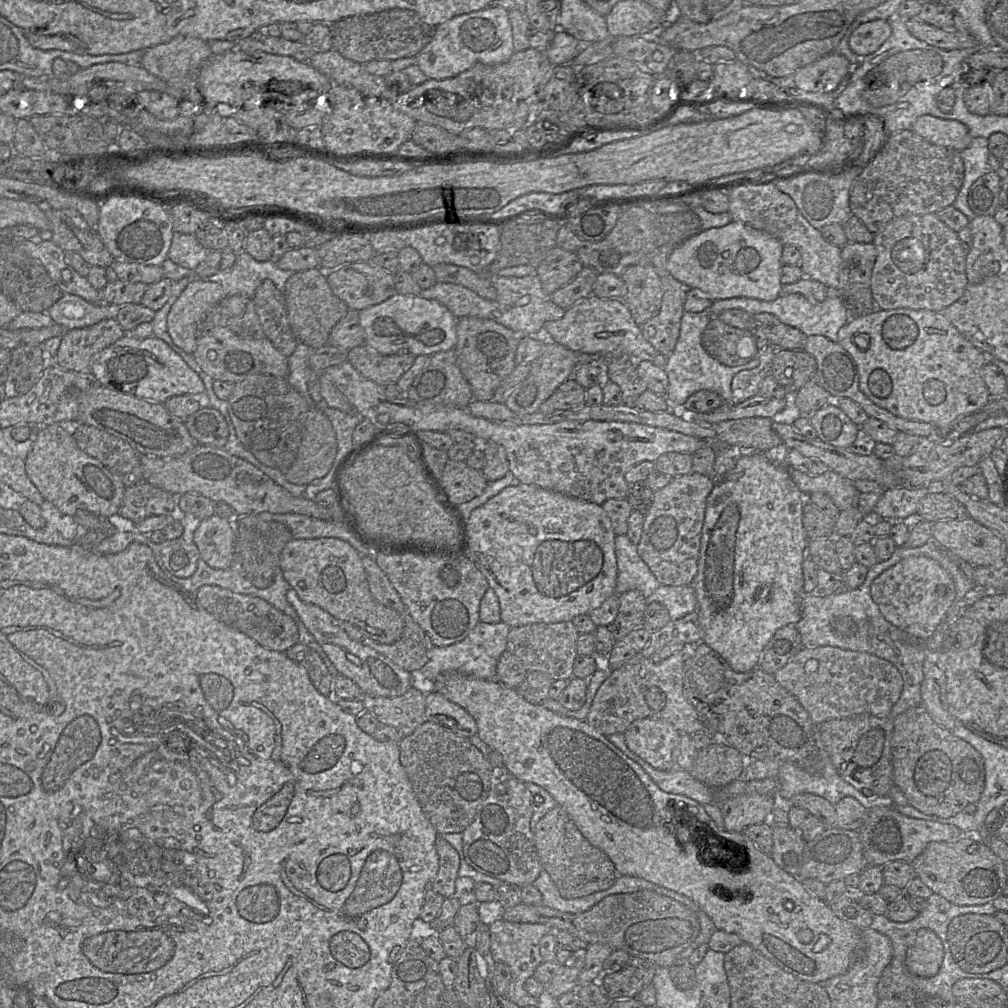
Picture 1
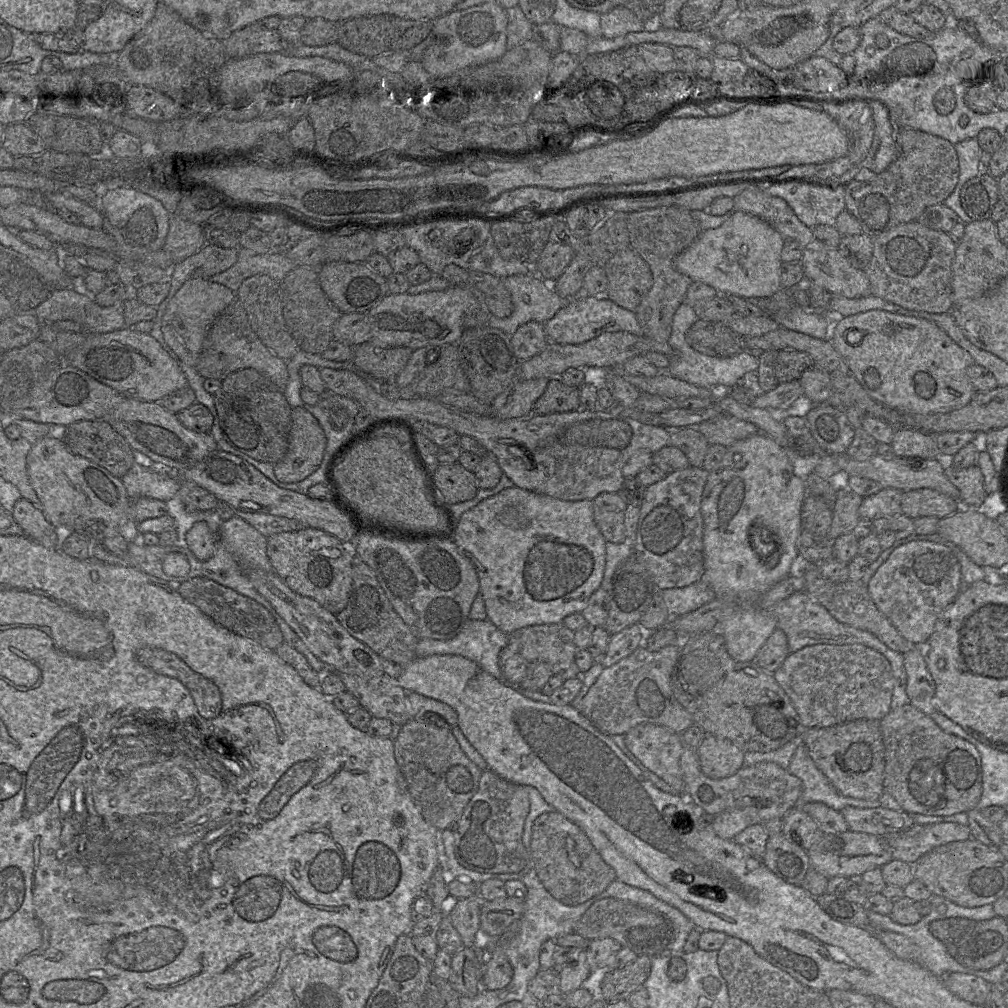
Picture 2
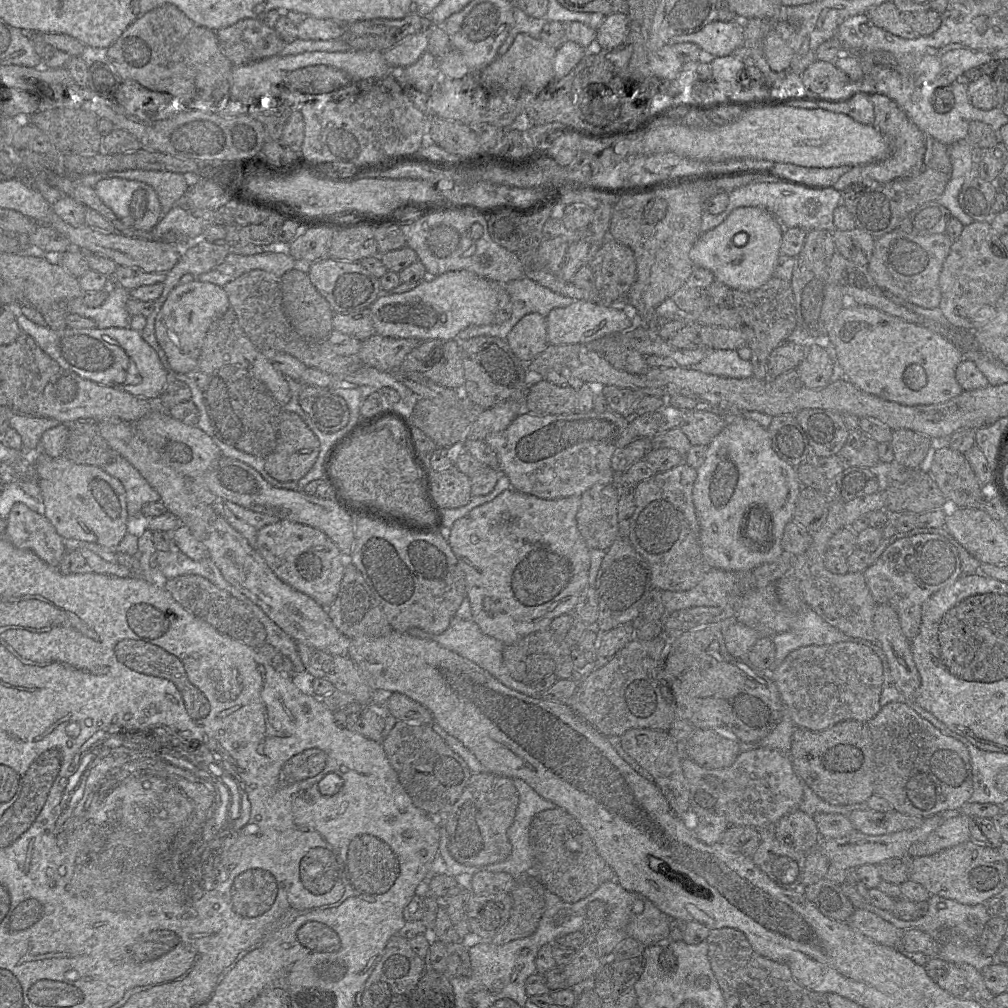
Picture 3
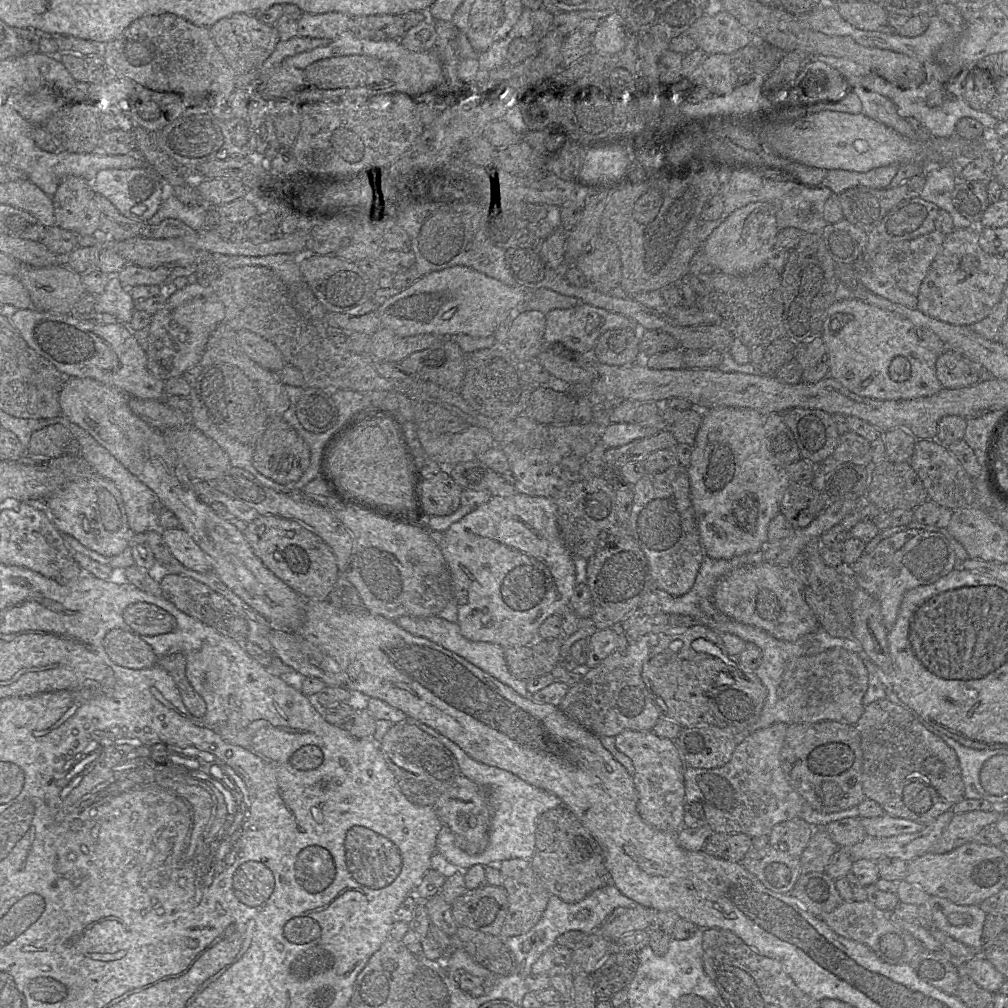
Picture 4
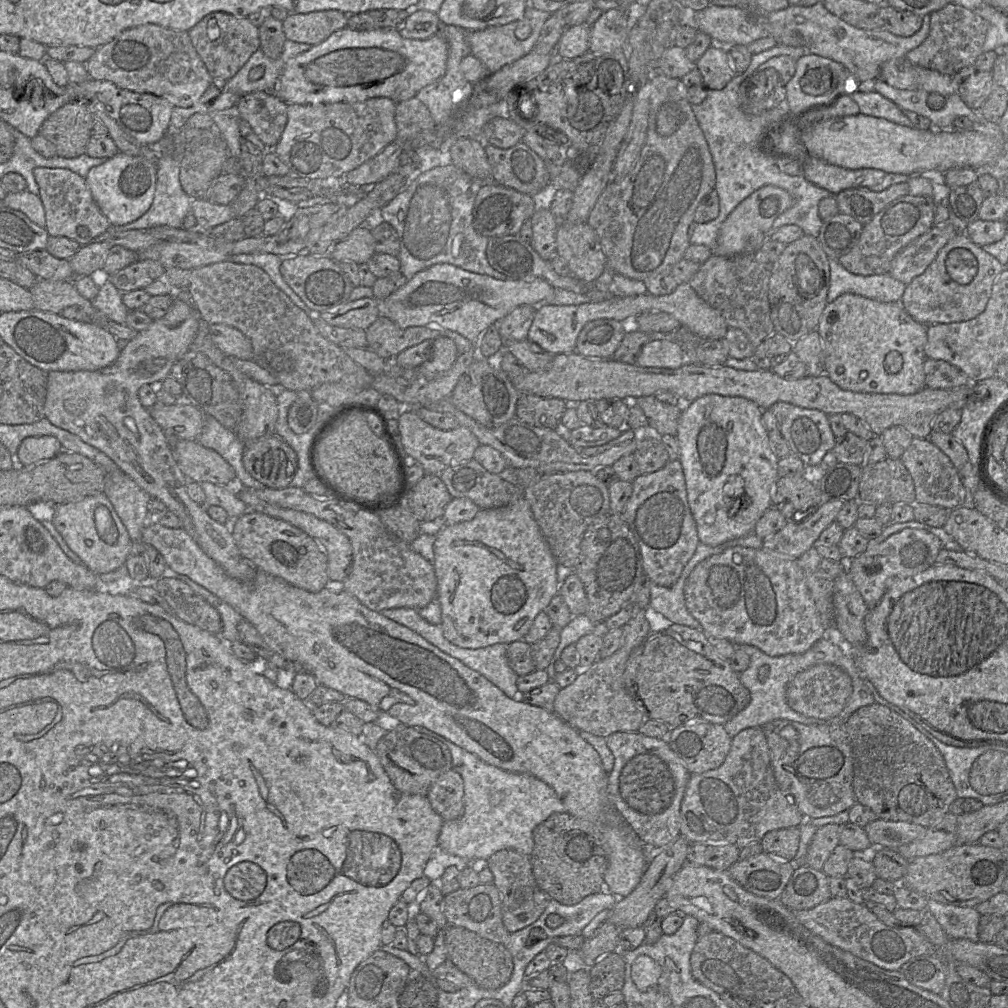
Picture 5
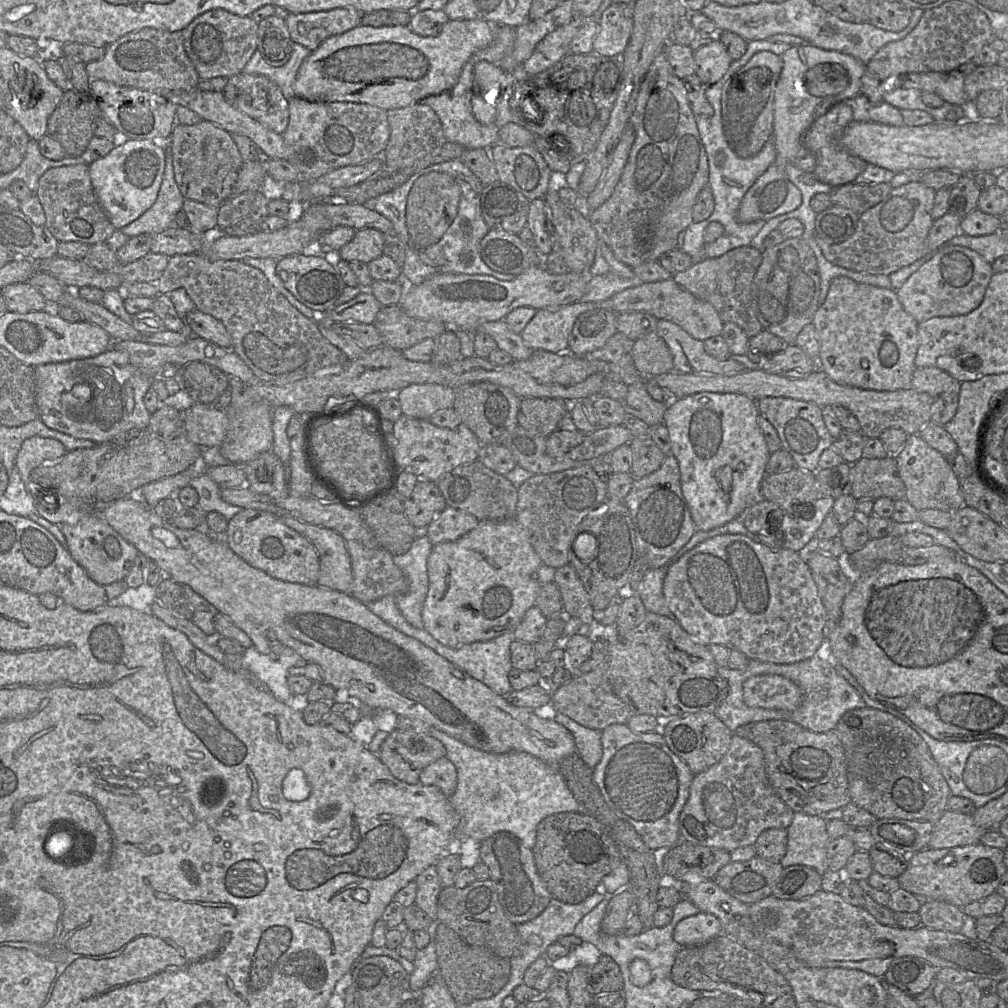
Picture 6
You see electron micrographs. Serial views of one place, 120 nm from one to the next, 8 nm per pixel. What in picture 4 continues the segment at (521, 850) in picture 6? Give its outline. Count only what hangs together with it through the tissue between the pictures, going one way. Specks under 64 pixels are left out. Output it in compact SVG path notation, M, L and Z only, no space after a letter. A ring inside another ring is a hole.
M513 858L498 864L502 886L508 894L508 911L501 929L502 938L518 936L527 933L542 917L550 894L537 877L531 860Z

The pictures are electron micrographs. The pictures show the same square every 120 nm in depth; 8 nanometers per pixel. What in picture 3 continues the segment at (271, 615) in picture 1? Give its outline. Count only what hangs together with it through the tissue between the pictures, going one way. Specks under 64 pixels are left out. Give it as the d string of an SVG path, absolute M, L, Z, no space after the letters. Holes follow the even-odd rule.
M182 575L168 579L164 588L186 610L228 635L254 649L266 643L266 630L251 610L228 592L217 588L200 575Z

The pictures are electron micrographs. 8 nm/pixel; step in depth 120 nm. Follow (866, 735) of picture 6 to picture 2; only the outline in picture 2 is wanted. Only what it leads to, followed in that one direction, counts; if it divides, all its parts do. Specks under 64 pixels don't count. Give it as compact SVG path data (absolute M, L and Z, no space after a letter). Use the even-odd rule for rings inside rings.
M908 703L891 709L880 721L883 741L883 792L890 794L909 814L949 816L977 808L982 795L981 757L967 740L944 732L933 719Z

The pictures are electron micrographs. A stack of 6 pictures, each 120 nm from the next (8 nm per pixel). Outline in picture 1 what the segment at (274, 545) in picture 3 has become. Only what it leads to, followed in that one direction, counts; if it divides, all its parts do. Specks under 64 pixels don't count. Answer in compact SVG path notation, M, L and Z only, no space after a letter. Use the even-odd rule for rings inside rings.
M338 538L292 539L281 552L280 569L301 601L322 608L340 622L358 626L381 644L393 644L401 637L402 617L373 598L362 556L348 542Z

